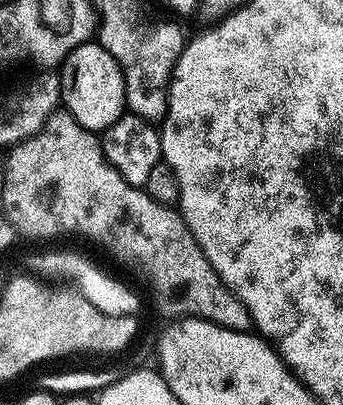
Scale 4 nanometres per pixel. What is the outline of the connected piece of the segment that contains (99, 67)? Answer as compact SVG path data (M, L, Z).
M96 41L82 43L60 65L62 85L61 102L84 129L101 133L115 123L127 110L126 86L122 76L122 66L114 60L112 53Z

